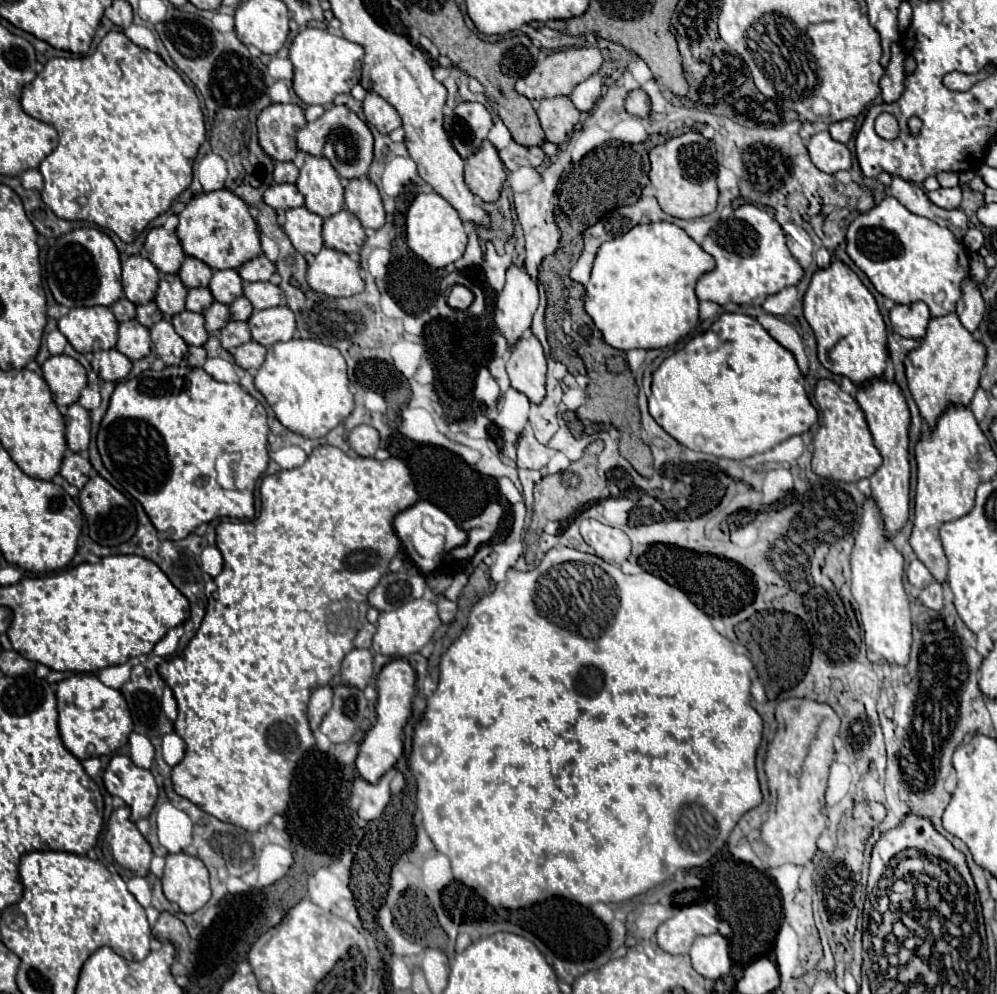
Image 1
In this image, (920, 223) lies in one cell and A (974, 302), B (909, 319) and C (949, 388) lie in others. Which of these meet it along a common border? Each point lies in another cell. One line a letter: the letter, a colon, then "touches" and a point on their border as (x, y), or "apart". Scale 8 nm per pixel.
A: touches (962, 293)
B: touches (917, 301)
C: touches (943, 315)

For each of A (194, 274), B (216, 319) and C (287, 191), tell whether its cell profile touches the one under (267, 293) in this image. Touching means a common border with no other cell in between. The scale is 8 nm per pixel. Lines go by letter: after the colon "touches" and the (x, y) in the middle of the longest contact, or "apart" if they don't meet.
A: apart
B: apart
C: apart

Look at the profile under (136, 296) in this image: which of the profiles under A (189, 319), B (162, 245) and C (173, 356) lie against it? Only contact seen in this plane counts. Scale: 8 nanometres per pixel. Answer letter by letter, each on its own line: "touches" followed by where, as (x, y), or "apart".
A: apart
B: touches (151, 263)
C: apart

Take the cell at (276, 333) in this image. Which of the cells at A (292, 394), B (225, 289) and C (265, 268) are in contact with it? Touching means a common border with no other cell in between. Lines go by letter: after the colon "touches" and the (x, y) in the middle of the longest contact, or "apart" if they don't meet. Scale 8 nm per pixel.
A: touches (289, 339)
B: apart
C: apart

